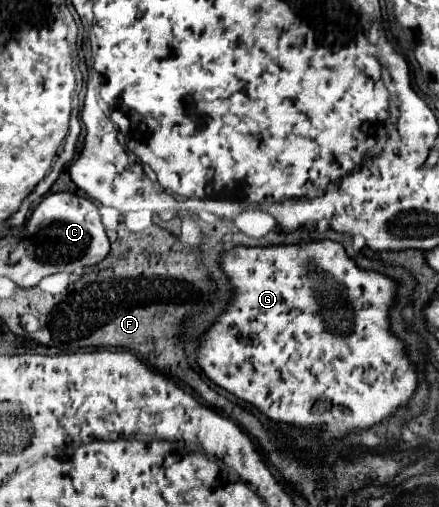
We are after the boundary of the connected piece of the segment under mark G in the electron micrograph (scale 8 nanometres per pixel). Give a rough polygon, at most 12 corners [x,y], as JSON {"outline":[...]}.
{"outline":[[236,246],[200,368],[334,440],[416,388],[394,280]]}

